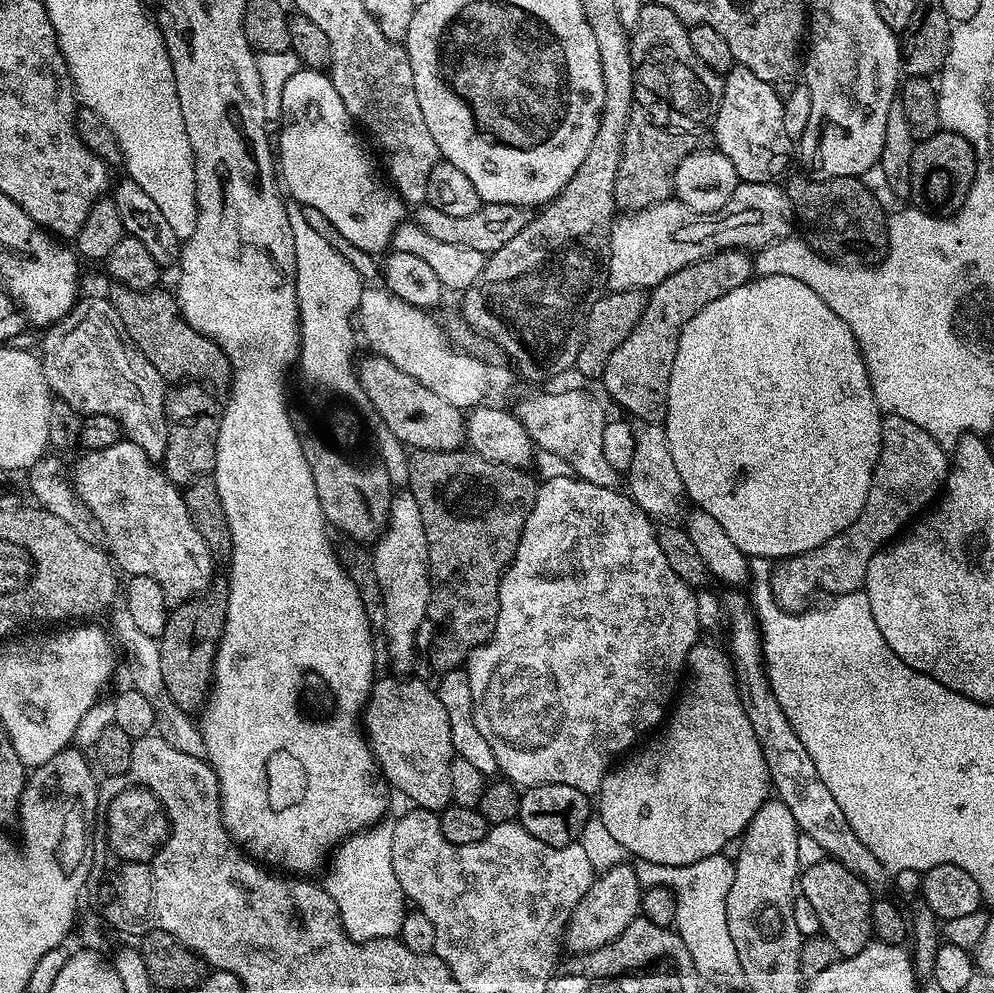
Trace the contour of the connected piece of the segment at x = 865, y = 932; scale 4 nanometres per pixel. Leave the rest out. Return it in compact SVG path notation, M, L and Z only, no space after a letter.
M819 858L798 876L798 892L814 906L823 936L834 942L837 957L848 957L858 953L874 940L872 935L873 889L862 878L858 878L846 866L831 858Z

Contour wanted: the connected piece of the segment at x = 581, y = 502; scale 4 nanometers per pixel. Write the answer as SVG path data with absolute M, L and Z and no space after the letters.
M575 475L550 478L537 487L536 501L526 518L518 550L500 579L498 614L492 636L485 644L475 648L466 661L470 698L474 698L474 722L482 738L486 738L490 750L494 750L500 772L521 789L539 784L561 784L574 786L574 790L589 794L599 793L600 783L614 761L623 757L637 743L635 740L639 736L647 737L651 728L659 729L665 723L690 650L698 642L699 636L696 635L700 632L700 608L696 605L697 593L682 582L674 570L670 570L670 562L666 562L666 554L662 554L662 546L658 546L657 531L652 517L643 512L631 496L616 488L594 486L594 482L586 482Z

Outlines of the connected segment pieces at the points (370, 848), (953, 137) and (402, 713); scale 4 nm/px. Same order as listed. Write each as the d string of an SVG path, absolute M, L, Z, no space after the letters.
M391 823L374 824L340 841L327 861L328 873L322 879L322 886L330 898L334 898L340 911L340 920L354 940L363 942L399 937L406 911L406 897L398 878L394 878L394 866L390 862L390 846L393 842Z
M941 130L925 136L915 145L910 160L910 200L931 216L955 216L970 194L970 186L976 177L976 151L962 134Z
M389 676L390 678L381 677L376 684L373 685L372 692L368 697L362 713L362 727L365 731L365 736L368 739L368 744L371 747L372 753L375 756L376 764L380 767L381 776L389 783L389 785L396 791L401 792L408 800L413 800L417 809L426 812L435 812L437 814L444 811L453 803L451 784L450 784L450 768L454 757L452 750L452 743L450 742L450 718L446 714L446 706L442 706L440 701L440 693L435 687L432 688L428 684L423 684L420 680L408 680L412 678L403 678L400 676Z

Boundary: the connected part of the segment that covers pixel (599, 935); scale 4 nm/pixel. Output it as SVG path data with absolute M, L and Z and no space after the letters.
M631 863L616 864L612 868L603 869L593 879L590 890L578 902L568 921L566 944L572 947L573 953L592 952L596 948L606 946L606 942L614 942L630 922L641 915L640 894L642 886L636 877L636 869Z

